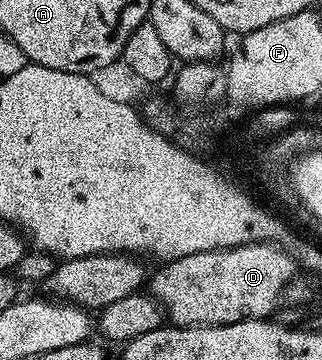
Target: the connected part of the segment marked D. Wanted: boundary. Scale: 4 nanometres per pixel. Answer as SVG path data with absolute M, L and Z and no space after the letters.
M253 241L251 245L238 245L234 249L217 249L216 251L200 251L196 255L184 255L183 257L176 257L173 261L167 261L161 267L163 269L153 270L152 276L148 281L149 292L158 300L159 305L162 306L162 312L165 320L174 327L189 327L192 325L231 325L232 323L240 323L241 321L261 321L263 319L270 319L275 316L276 310L279 308L283 300L286 289L296 277L296 261L288 252L280 249L274 245L276 243L267 243L265 241Z

